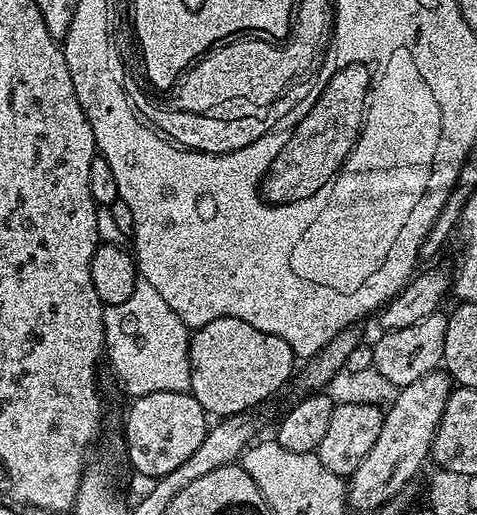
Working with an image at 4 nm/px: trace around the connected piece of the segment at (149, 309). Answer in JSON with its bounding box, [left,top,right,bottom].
[103,283,191,398]

